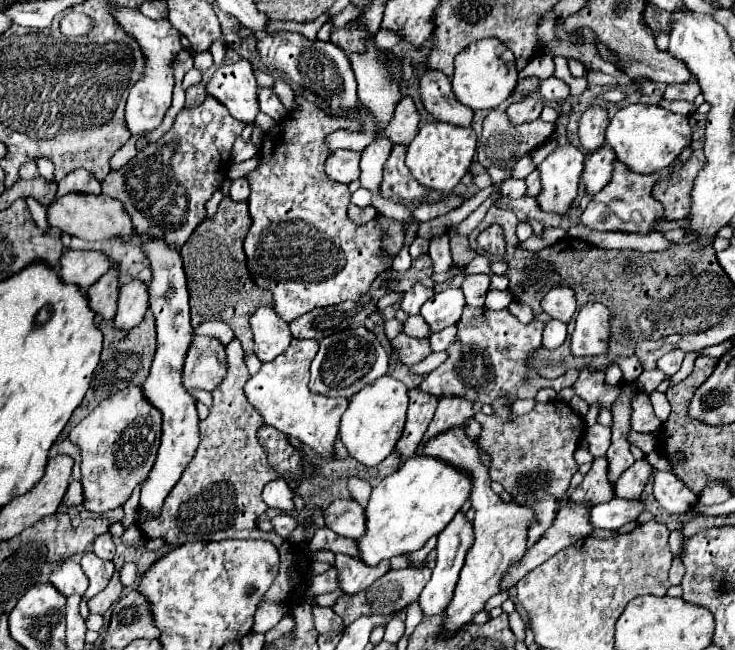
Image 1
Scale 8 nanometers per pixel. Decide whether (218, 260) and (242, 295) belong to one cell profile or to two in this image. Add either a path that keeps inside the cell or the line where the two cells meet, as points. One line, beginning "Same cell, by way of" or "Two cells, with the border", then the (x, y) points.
Same cell, by way of (233, 277)

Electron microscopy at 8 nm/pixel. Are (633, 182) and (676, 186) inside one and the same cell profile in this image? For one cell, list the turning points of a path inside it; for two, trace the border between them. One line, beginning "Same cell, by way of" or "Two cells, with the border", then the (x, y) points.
Two cells, with the border (664, 221), (663, 206), (661, 205), (661, 203), (657, 201), (656, 197), (653, 197), (652, 192), (654, 184), (668, 180), (670, 175), (670, 167)

